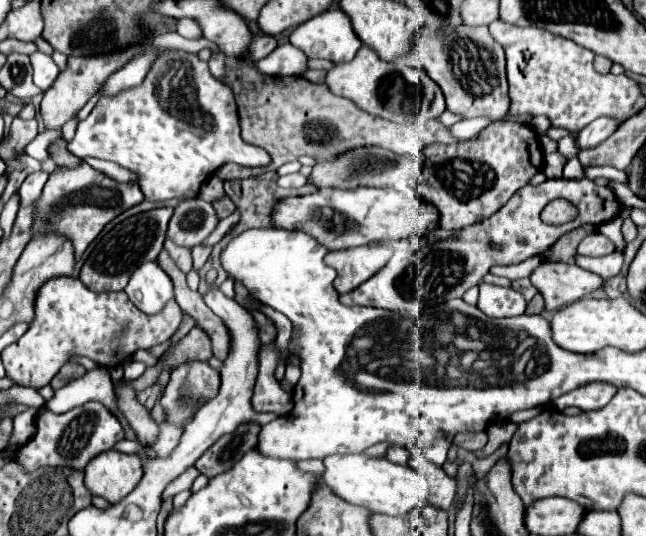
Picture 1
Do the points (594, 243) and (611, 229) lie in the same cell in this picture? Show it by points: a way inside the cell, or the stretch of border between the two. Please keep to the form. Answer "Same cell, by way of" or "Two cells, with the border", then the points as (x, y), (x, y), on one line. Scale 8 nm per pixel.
Two cells, with the border (596, 229), (597, 231), (600, 231), (602, 234), (604, 234), (604, 236), (607, 236), (608, 240), (611, 240), (614, 243), (615, 251)

